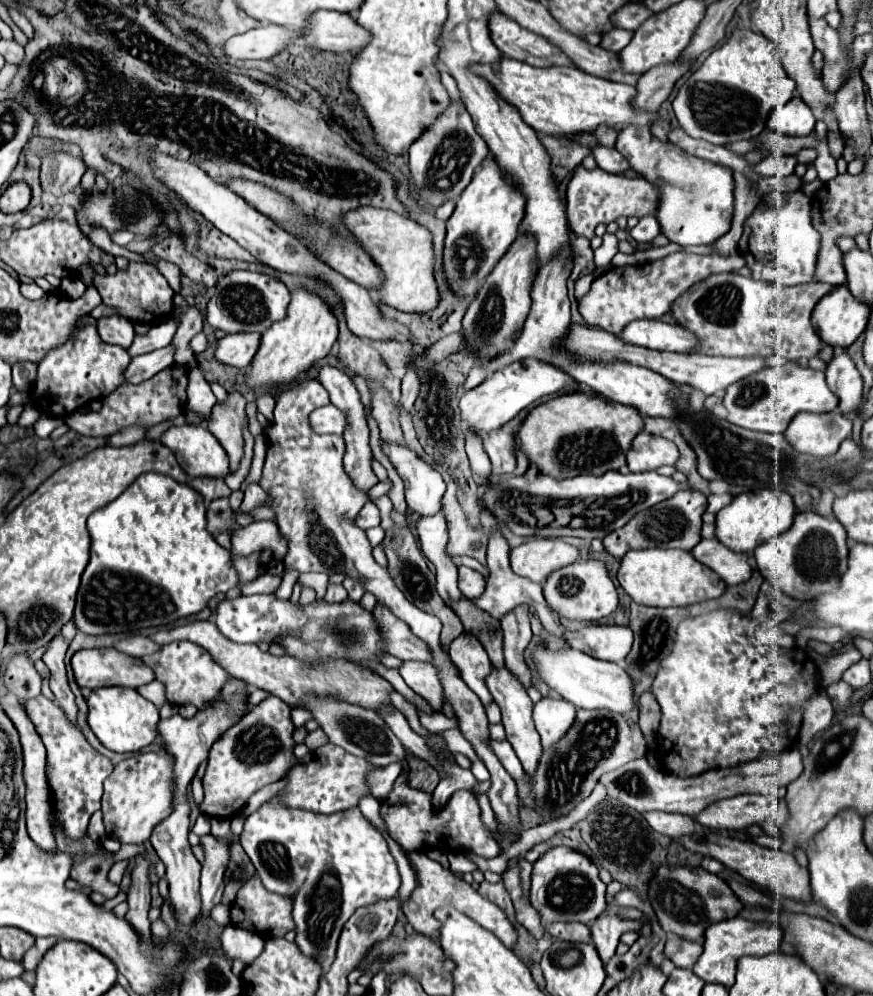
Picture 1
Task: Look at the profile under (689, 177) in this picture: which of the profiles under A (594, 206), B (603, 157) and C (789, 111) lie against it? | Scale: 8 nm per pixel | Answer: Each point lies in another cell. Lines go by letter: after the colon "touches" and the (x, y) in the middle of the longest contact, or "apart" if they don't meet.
A: touches (658, 189)
B: touches (623, 156)
C: apart

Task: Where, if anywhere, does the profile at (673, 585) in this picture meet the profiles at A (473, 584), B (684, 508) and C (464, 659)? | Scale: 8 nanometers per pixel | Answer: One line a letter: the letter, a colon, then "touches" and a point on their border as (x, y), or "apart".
A: apart
B: touches (655, 547)
C: apart

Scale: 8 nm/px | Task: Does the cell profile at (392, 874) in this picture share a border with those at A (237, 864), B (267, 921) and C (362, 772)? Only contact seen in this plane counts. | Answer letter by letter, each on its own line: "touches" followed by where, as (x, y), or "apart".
A: touches (247, 855)
B: touches (279, 894)
C: touches (312, 810)

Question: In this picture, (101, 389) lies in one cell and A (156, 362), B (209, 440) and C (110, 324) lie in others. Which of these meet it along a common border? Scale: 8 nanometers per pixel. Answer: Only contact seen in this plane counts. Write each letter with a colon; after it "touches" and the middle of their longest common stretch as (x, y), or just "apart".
A: touches (125, 369)
B: apart
C: touches (108, 342)

